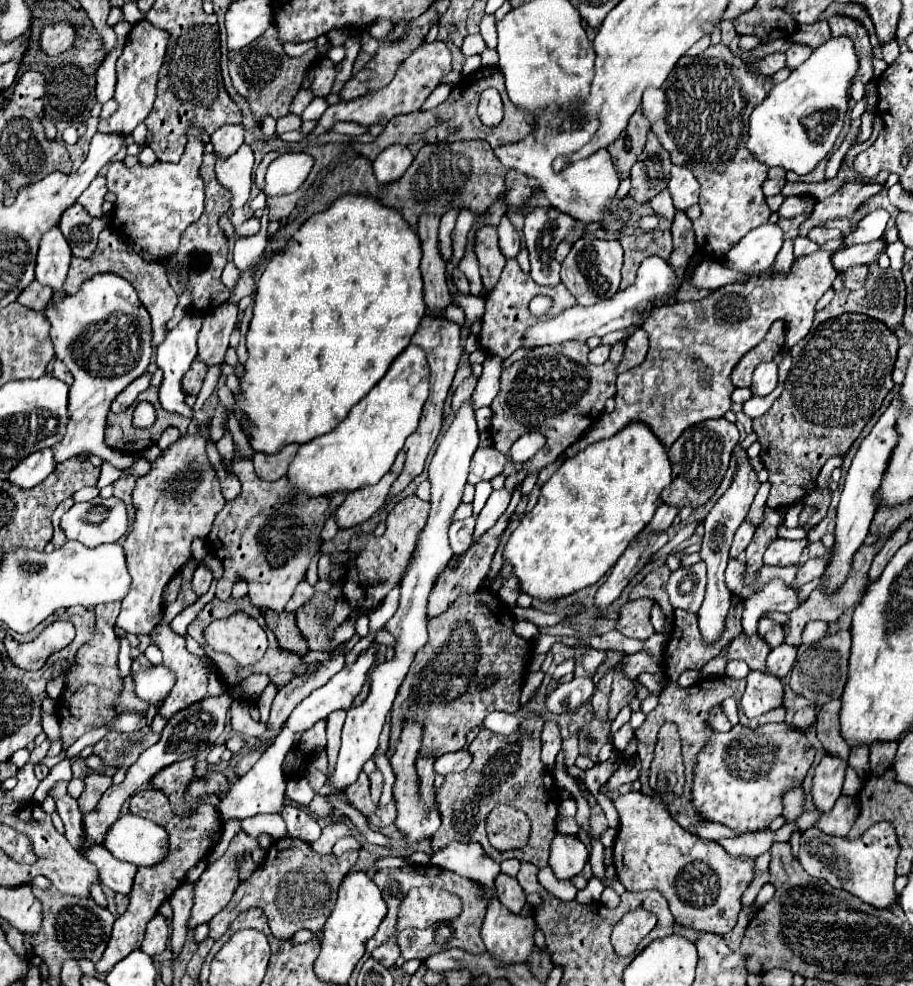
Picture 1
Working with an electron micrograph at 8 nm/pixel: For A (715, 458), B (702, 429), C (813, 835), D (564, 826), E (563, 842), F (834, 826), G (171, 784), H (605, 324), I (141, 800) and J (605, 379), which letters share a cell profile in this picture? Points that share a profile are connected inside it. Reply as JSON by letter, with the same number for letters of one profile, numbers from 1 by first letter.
{"A":1,"B":1,"C":2,"D":3,"E":4,"F":5,"G":6,"H":7,"I":8,"J":9}

